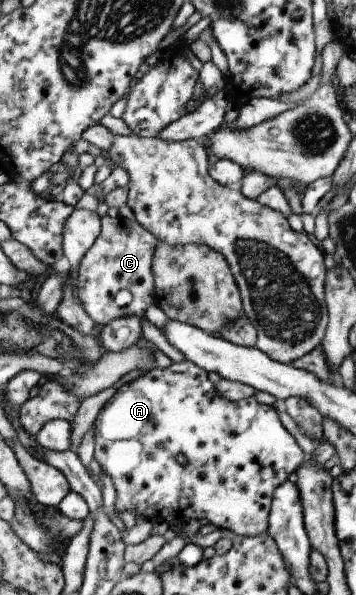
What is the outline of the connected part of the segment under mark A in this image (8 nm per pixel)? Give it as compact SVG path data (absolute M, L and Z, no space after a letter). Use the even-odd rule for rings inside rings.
M185 359L180 363L174 363L167 369L155 368L151 371L143 373L141 377L123 385L117 391L111 401L100 412L99 422L94 426L96 439L96 461L101 465L105 474L108 474L116 489L115 511L117 514L133 513L136 518L145 517L152 522L165 521L170 525L186 525L191 519L207 519L209 523L214 524L217 528L229 529L237 536L241 537L257 537L267 533L270 528L270 511L272 509L272 501L274 493L278 487L281 487L291 475L295 475L297 469L303 465L307 454L299 443L295 441L295 437L283 427L281 419L279 419L279 410L259 403L255 396L247 397L237 402L229 401L226 397L221 397L217 393L217 387L213 381L209 379L209 373L206 369L201 369L199 365ZM179 455L186 457L185 463L181 464L177 461Z

